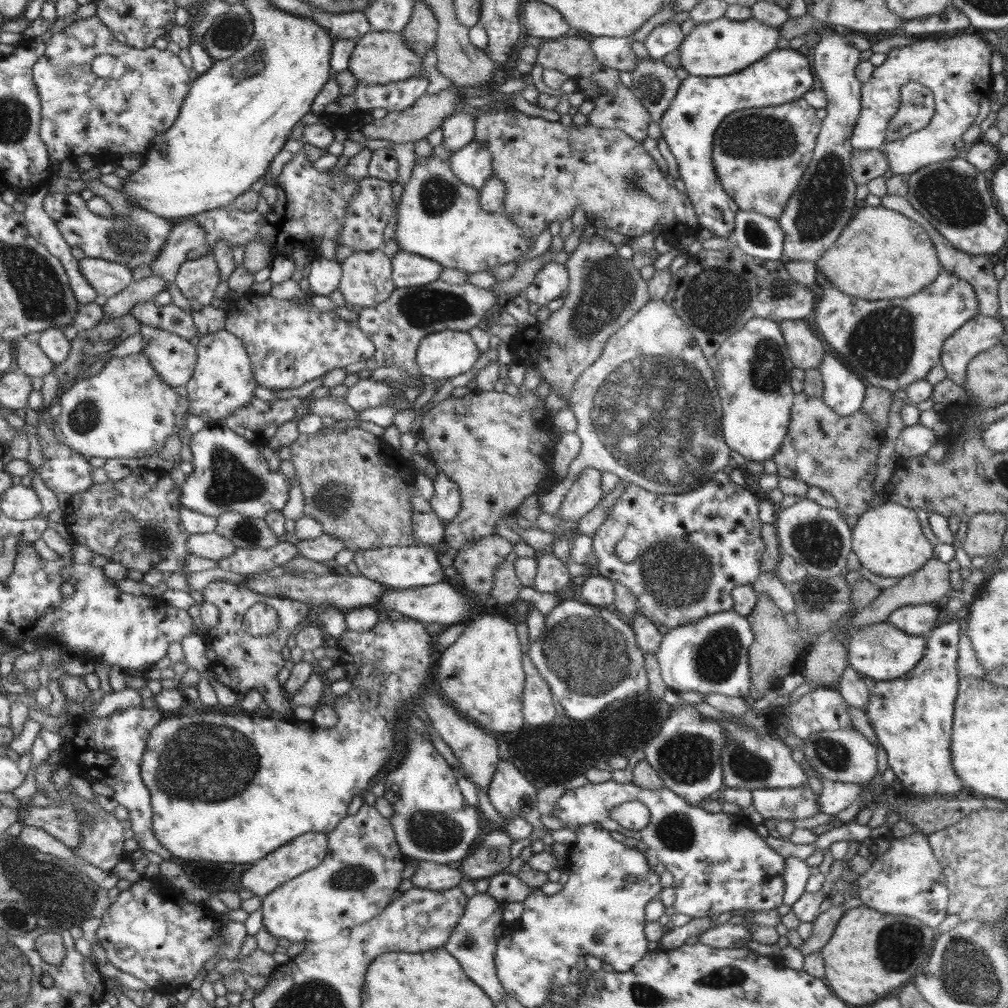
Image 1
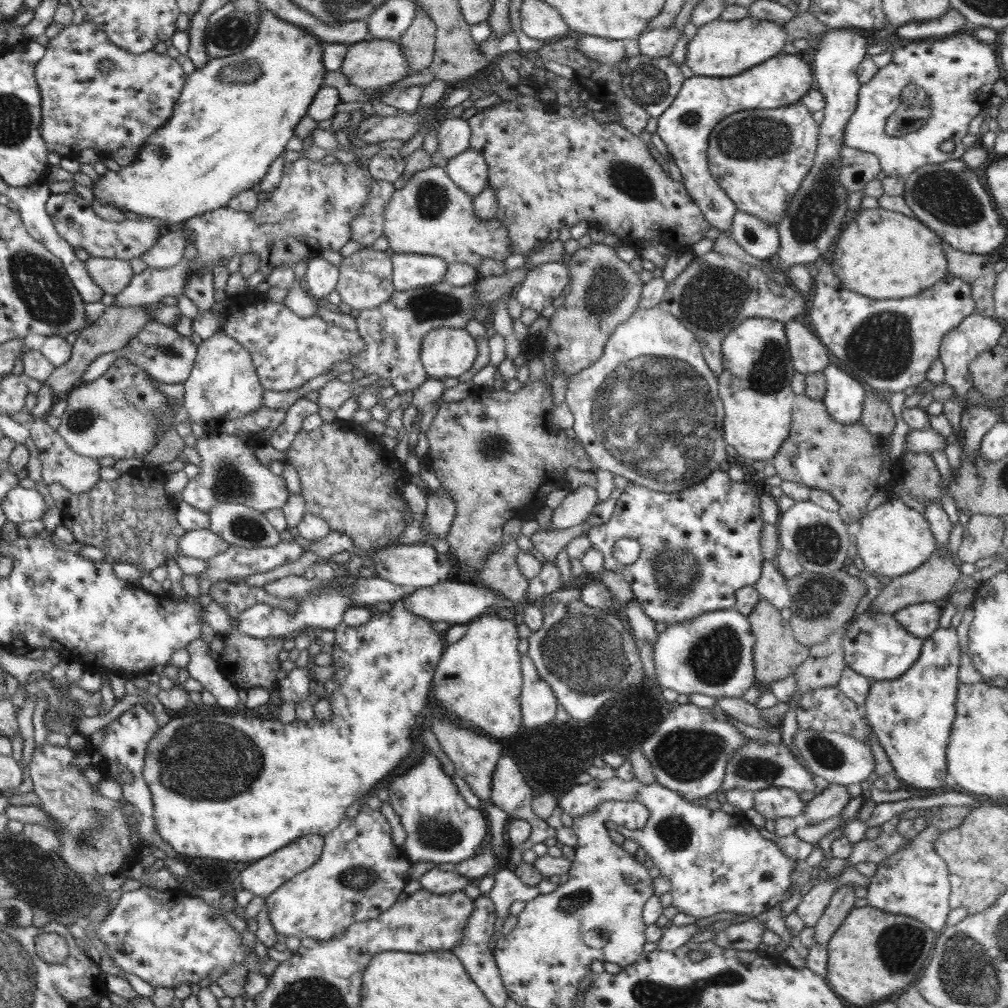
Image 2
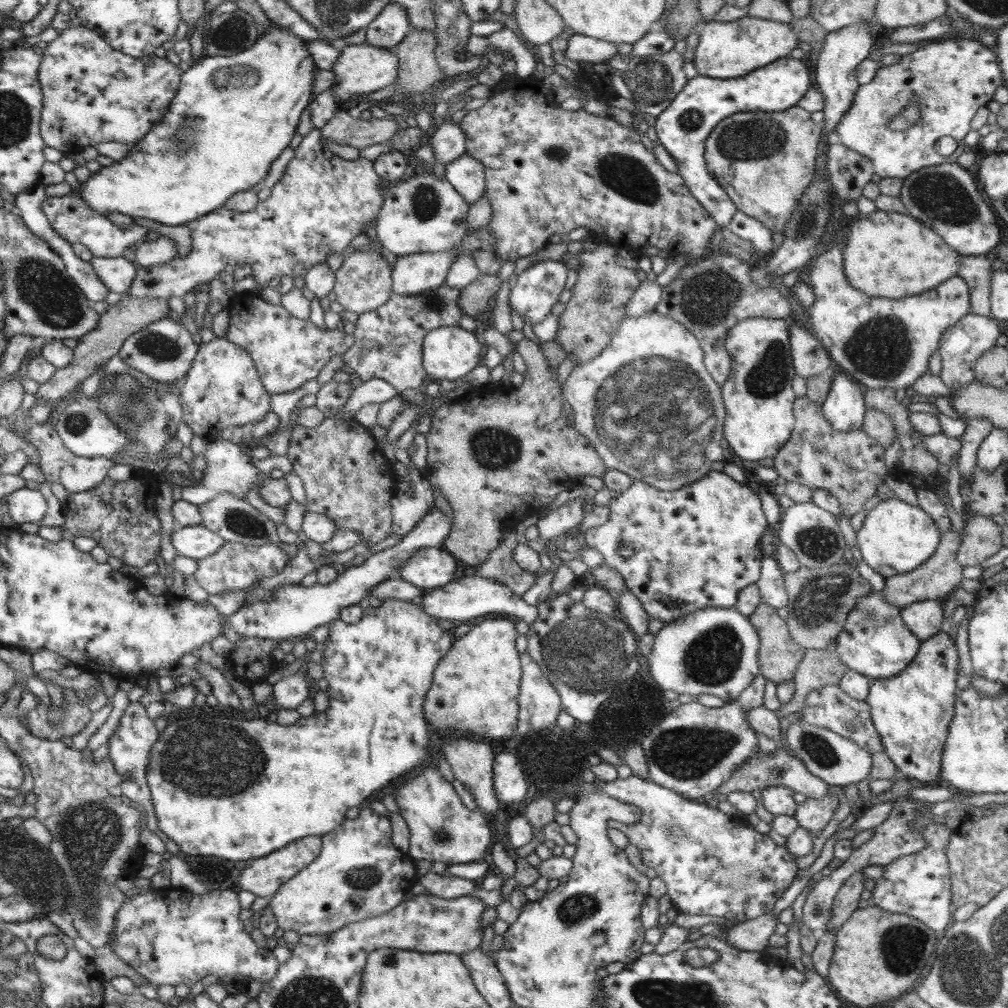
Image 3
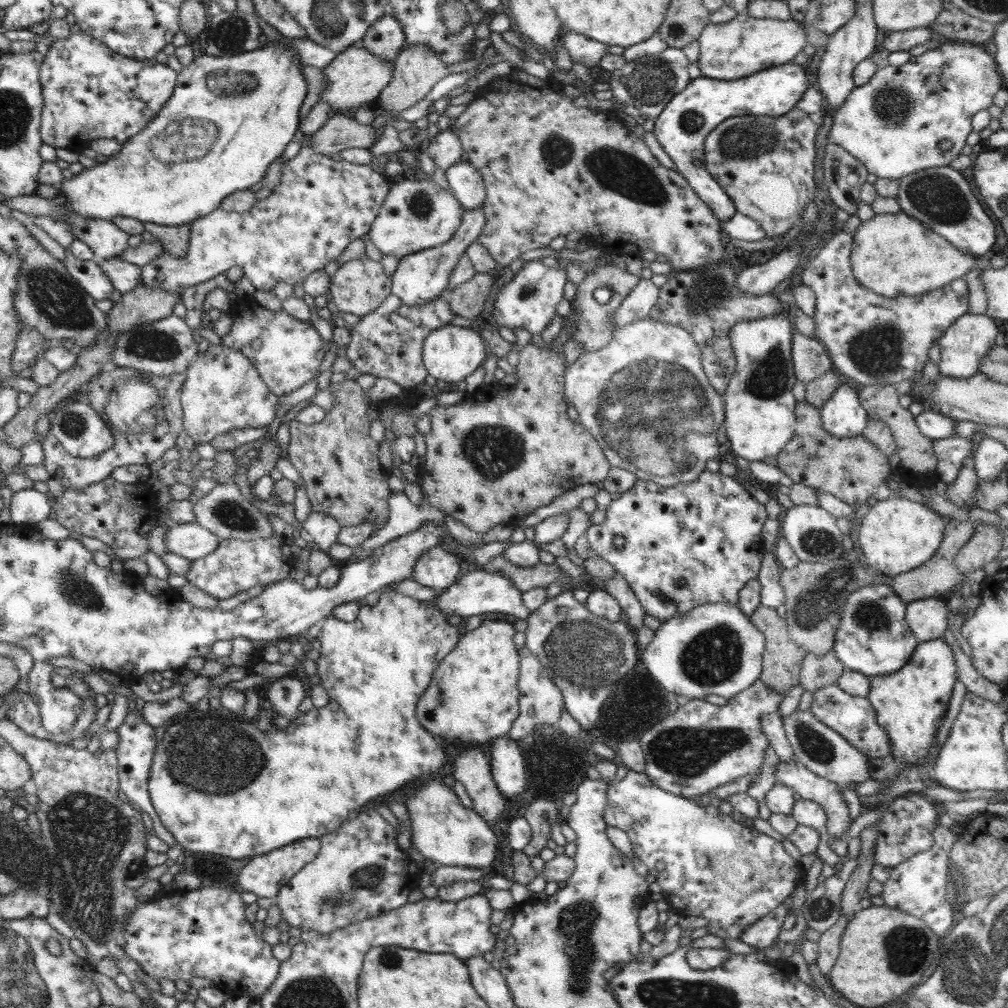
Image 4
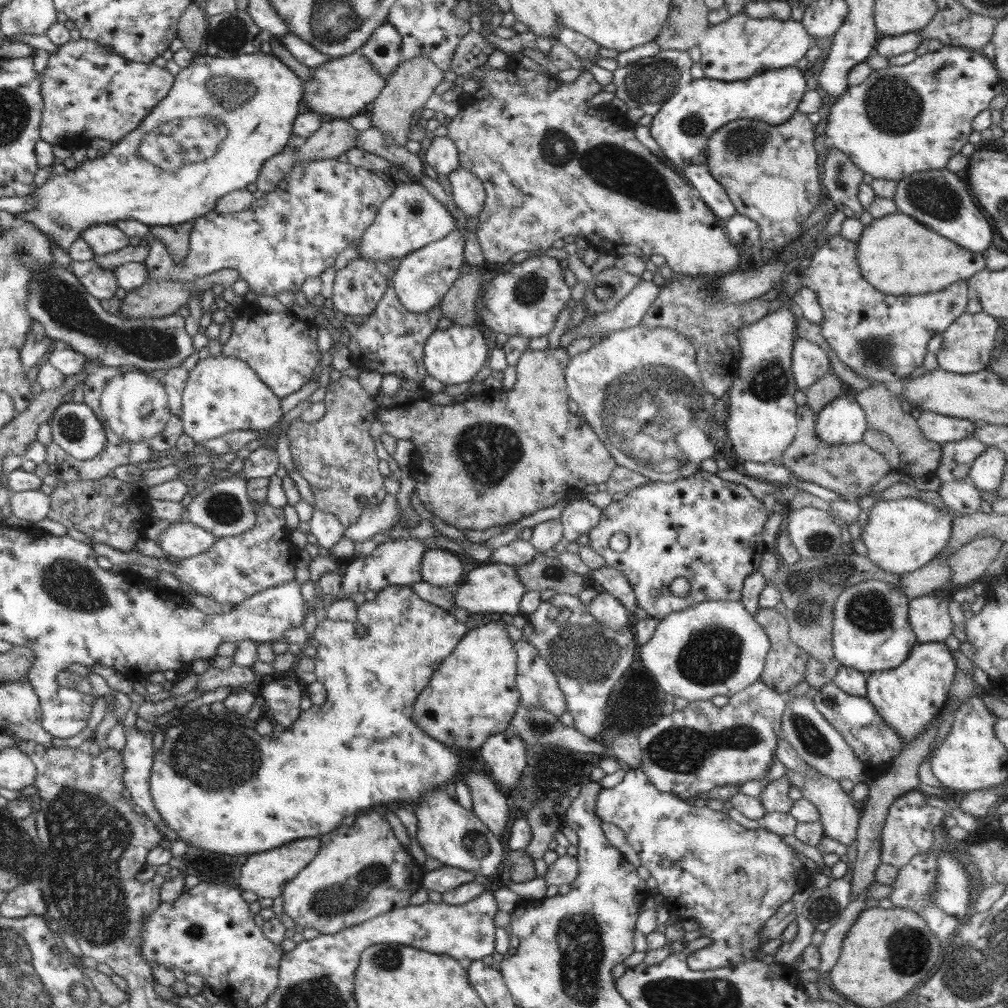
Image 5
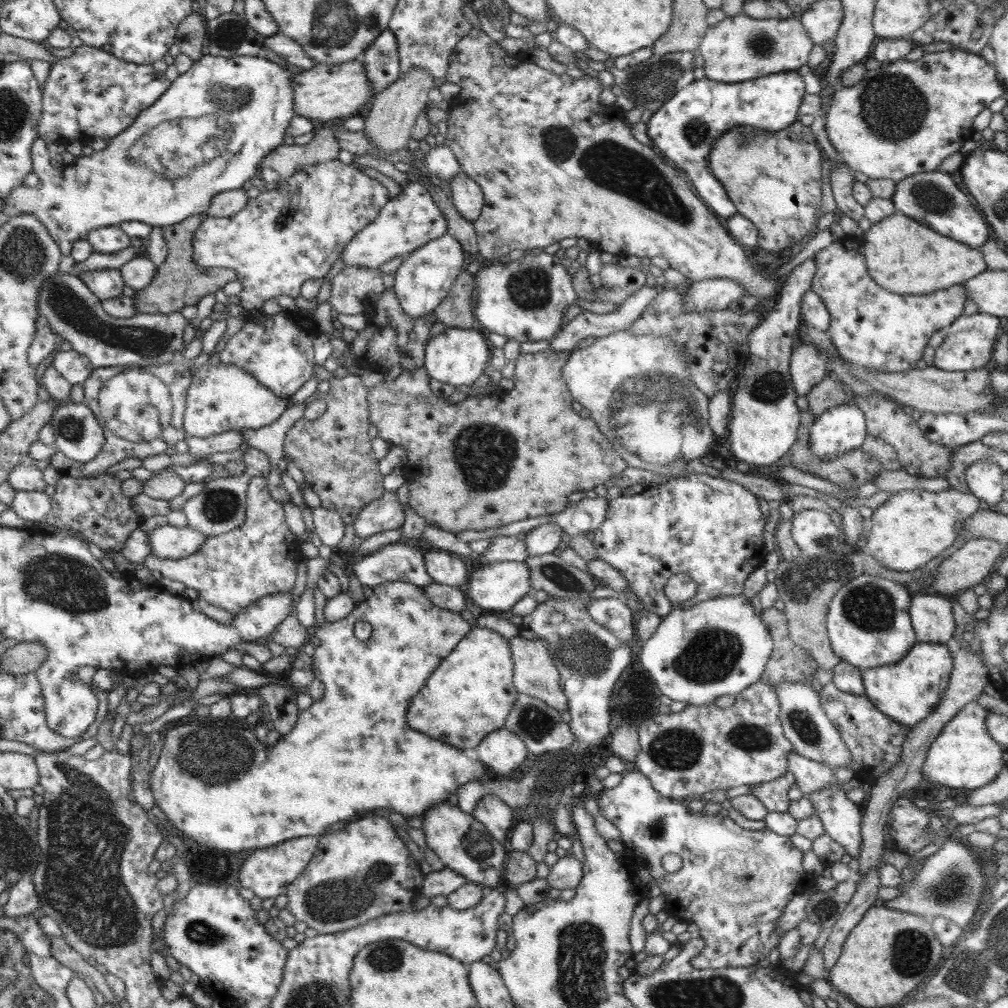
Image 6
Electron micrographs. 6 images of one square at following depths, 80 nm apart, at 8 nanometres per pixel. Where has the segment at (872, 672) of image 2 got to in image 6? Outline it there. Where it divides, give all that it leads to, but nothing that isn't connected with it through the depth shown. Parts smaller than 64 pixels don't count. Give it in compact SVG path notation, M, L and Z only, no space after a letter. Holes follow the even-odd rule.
M864 574L845 584L830 601L826 615L826 629L836 656L862 672L902 660L918 641L909 613L912 597L903 583L878 576Z

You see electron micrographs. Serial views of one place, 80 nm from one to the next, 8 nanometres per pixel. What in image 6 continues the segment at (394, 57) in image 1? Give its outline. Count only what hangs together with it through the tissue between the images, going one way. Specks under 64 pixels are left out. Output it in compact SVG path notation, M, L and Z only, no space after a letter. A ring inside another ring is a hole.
M356 59L342 64L314 65L310 70L291 75L296 115L304 115L318 125L346 120L372 100L375 92L363 64Z

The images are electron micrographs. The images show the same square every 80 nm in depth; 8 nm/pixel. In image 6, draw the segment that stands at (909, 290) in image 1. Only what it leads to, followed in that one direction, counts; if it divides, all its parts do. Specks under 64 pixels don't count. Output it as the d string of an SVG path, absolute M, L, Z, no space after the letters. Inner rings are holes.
M898 212L885 216L880 222L872 223L870 229L862 235L861 241L872 280L878 286L899 295L923 295L945 289L965 283L987 269L983 254L977 248L970 248L957 240L942 236Z

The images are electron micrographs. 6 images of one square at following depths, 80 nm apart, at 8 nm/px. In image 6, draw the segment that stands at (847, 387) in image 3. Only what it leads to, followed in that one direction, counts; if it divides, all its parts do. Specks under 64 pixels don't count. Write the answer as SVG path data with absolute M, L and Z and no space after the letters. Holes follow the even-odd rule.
M854 401L842 404L815 418L810 429L811 453L819 459L832 460L860 449L867 435L862 410Z

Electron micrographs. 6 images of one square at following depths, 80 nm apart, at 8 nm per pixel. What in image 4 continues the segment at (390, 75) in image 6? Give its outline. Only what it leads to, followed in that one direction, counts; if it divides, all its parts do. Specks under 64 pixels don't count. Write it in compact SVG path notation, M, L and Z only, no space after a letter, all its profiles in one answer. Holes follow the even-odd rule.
M390 14L382 16L370 28L360 46L385 61L395 61L406 44L406 35L399 20Z

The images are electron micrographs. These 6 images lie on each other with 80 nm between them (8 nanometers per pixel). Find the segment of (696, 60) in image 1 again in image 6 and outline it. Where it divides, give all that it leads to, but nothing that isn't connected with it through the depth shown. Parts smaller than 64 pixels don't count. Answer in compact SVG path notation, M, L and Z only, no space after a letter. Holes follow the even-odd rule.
M740 13L709 26L699 44L699 50L704 59L703 69L706 78L716 82L742 82L757 79L766 74L774 74L774 72L798 70L803 64L808 64L808 54L812 46L814 43L804 25L794 16L784 19L755 19Z

